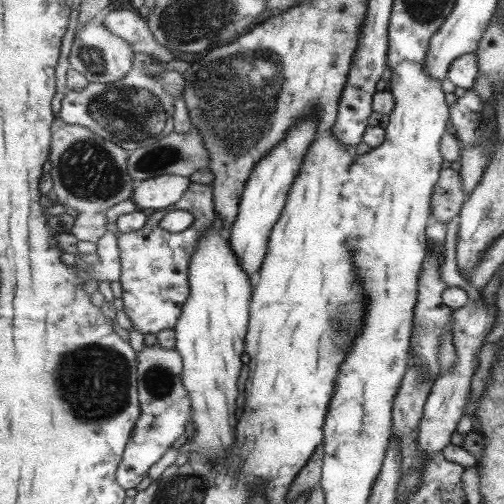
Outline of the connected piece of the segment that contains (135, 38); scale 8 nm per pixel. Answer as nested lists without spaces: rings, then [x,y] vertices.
[[[129,6],[117,11],[108,11],[105,14],[105,21],[110,31],[124,37],[135,53],[156,57],[162,63],[170,63],[175,59],[175,52],[156,42],[147,19],[141,11]]]

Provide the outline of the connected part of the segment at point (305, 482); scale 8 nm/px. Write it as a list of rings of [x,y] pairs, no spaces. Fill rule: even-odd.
[[[321,443],[290,485],[290,491],[286,495],[286,503],[299,500],[304,492],[308,492],[314,485],[318,484],[322,476],[324,457],[325,447]]]

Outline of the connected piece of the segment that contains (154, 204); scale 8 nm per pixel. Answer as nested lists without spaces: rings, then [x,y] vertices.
[[[176,174],[148,178],[138,182],[132,200],[138,206],[138,210],[162,211],[179,203],[191,184],[189,178]]]

